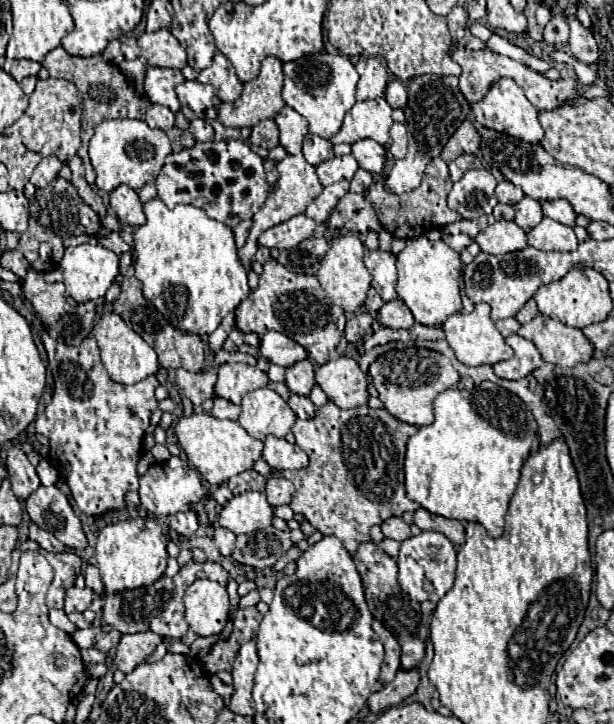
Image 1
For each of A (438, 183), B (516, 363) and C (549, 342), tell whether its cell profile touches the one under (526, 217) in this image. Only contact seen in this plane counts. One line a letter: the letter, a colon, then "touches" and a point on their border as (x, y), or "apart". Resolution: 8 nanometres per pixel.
A: apart
B: apart
C: apart

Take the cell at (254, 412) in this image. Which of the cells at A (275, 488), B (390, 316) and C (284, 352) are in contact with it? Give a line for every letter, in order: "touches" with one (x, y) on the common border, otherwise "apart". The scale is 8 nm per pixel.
A: apart
B: apart
C: apart

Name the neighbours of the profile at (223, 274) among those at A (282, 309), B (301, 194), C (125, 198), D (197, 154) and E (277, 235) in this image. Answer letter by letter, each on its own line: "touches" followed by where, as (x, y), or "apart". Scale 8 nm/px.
A: touches (242, 301)
B: touches (242, 263)
C: touches (144, 216)
D: touches (194, 206)
E: apart

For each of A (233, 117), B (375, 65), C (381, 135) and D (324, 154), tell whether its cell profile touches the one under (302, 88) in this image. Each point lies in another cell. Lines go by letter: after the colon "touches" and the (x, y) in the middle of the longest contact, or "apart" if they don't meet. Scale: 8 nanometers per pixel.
A: touches (282, 85)
B: touches (358, 80)
C: touches (337, 132)
D: touches (319, 136)

